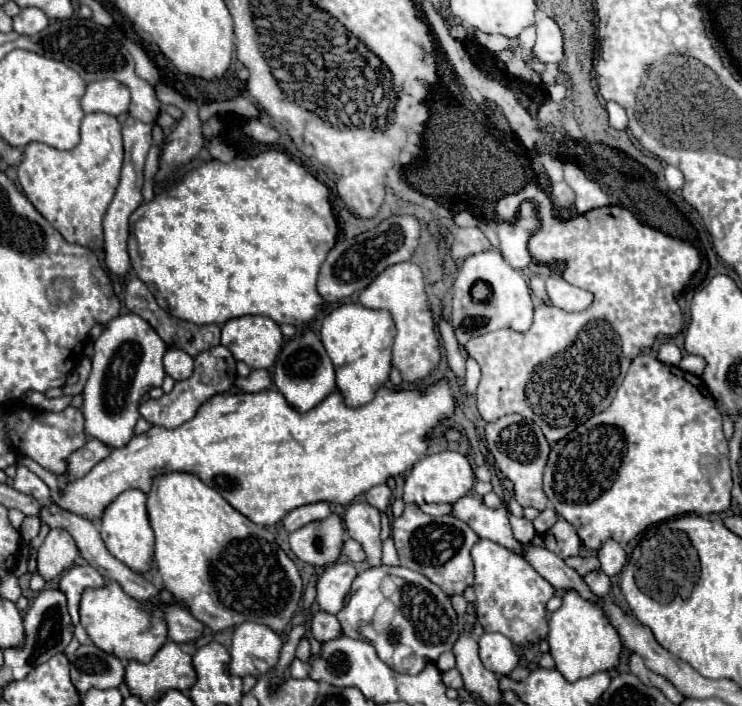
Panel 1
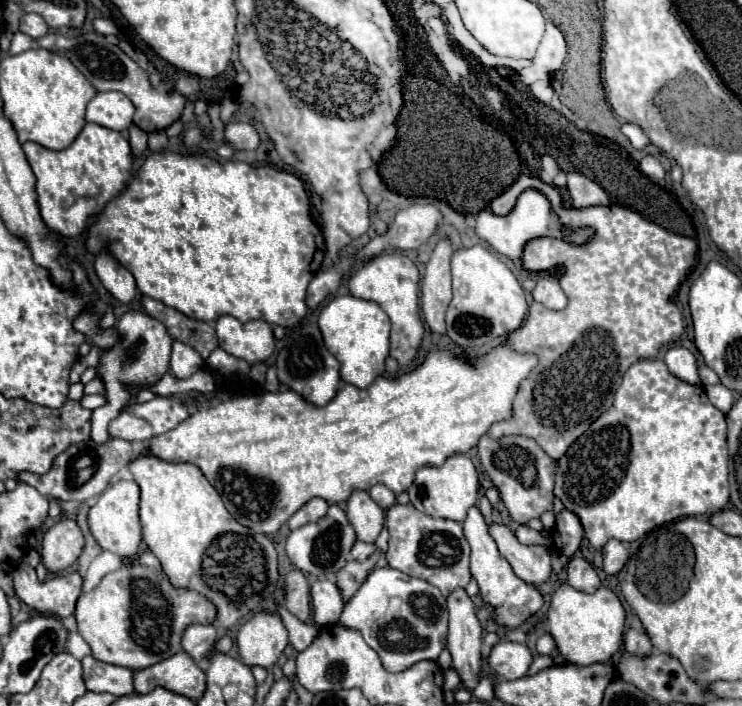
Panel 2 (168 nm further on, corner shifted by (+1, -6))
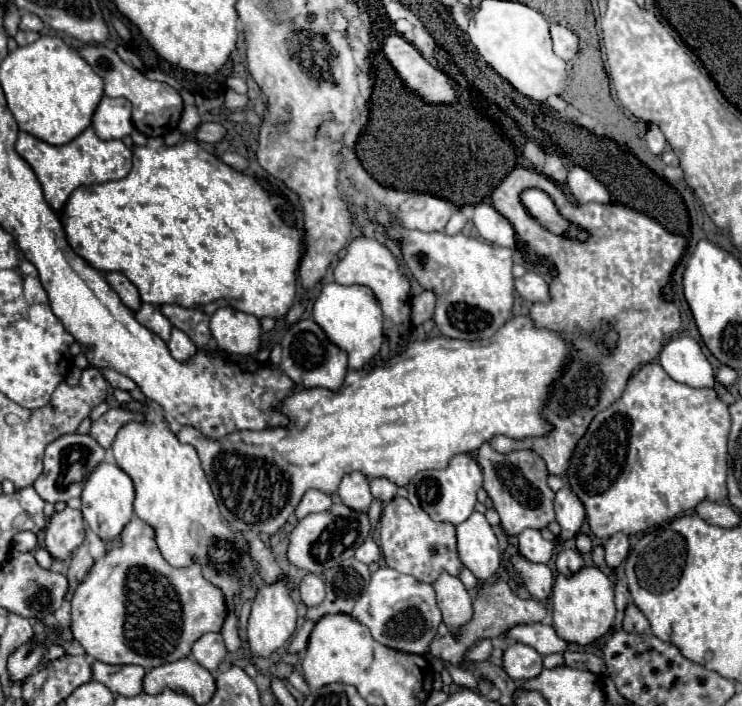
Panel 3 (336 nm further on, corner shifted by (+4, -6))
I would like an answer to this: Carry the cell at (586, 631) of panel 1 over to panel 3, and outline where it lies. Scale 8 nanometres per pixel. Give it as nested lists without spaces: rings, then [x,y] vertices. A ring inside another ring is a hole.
[[[583,567],[571,577],[557,575],[551,593],[551,613],[553,629],[561,639],[575,645],[593,645],[597,639],[605,637],[615,621],[615,601],[613,583],[597,567]]]

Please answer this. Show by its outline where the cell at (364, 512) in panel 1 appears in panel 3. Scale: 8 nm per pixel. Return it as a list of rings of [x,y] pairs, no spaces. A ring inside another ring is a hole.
[[[361,473],[345,475],[341,479],[341,485],[339,485],[337,493],[339,493],[341,501],[349,509],[355,509],[357,513],[367,513],[367,509],[373,501],[373,495],[369,491],[369,481]]]

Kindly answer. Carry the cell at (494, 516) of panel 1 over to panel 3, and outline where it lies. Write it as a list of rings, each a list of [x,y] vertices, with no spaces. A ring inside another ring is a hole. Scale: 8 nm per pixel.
[[[513,553],[509,557],[513,569],[521,575],[523,585],[527,587],[527,591],[537,599],[537,601],[545,601],[551,593],[553,587],[553,573],[547,565],[543,563],[531,563],[527,561],[521,553]]]

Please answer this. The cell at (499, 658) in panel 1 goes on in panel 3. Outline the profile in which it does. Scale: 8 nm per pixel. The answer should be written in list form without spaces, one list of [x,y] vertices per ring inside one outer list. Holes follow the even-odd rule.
[[[511,641],[503,653],[503,669],[505,673],[515,679],[515,681],[523,681],[523,679],[533,679],[541,673],[543,663],[541,663],[541,655],[531,649],[529,645]]]

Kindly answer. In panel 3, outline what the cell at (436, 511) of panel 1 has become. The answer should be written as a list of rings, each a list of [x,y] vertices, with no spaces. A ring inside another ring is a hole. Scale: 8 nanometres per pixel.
[[[473,511],[471,517],[467,521],[463,521],[457,527],[457,549],[459,549],[459,559],[463,561],[463,565],[479,579],[479,581],[487,581],[491,579],[499,565],[501,565],[501,551],[499,551],[499,543],[495,537],[493,527],[489,525],[489,521],[485,519],[483,513]]]

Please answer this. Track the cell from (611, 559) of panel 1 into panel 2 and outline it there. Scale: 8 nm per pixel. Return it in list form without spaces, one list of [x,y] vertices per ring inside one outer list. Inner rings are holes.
[[[610,539],[602,547],[602,555],[604,555],[604,571],[608,575],[616,575],[626,565],[626,561],[628,561],[628,549],[618,539]]]

